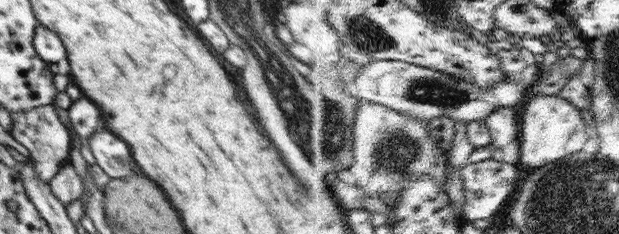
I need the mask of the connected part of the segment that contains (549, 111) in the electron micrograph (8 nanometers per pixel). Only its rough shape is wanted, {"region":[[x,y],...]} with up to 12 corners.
{"region":[[536,95],[523,116],[520,161],[536,169],[581,152],[581,108]]}

